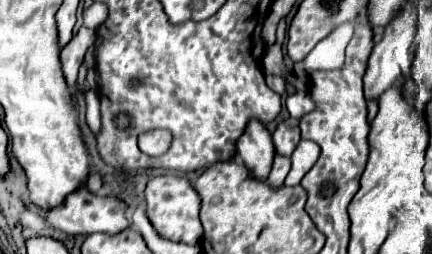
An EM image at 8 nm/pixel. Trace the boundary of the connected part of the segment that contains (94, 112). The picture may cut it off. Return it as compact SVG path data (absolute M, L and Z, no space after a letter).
M88 90L86 92L86 122L90 126L90 130L94 134L100 132L100 106L98 106L98 94L94 90Z

